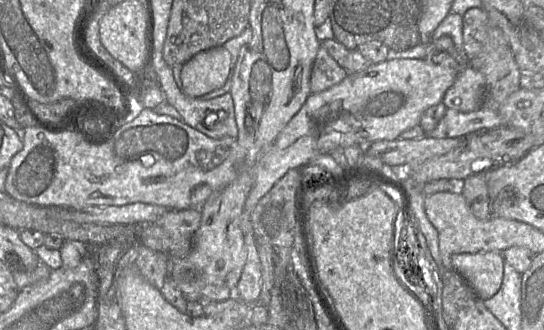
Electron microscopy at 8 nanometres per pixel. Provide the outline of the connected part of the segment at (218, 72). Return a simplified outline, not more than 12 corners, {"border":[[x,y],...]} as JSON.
{"border":[[223,46],[183,64],[182,92],[200,98],[221,88],[231,54]]}

